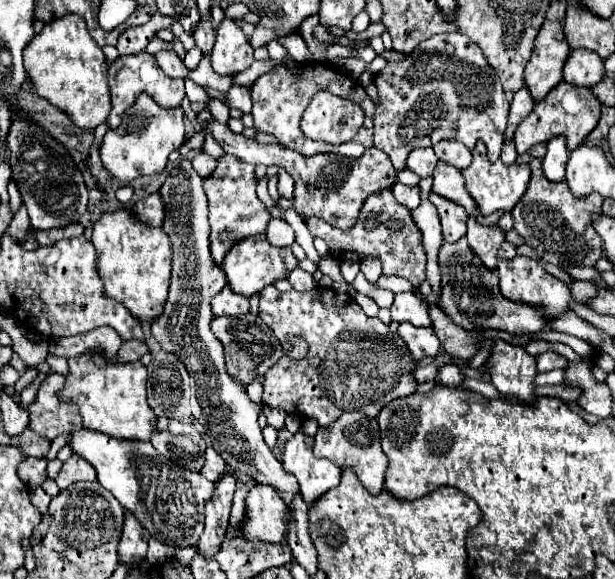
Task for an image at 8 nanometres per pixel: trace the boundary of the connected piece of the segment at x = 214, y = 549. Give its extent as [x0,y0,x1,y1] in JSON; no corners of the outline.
[198,475,236,561]

